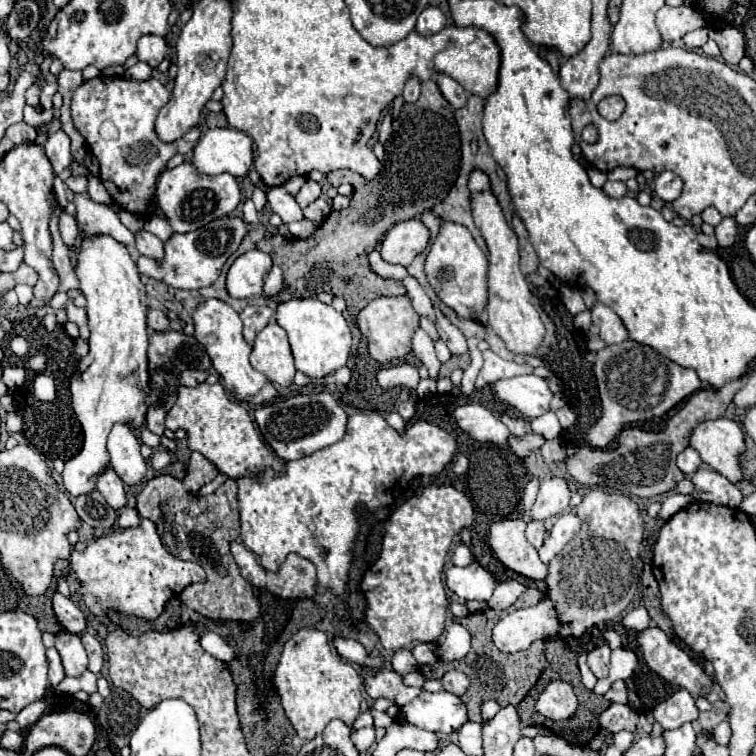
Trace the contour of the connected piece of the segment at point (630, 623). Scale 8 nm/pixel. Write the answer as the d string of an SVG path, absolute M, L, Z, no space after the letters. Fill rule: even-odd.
M636 606L634 610L630 610L622 620L620 624L628 630L636 630L636 632L642 632L650 626L650 616L648 616L648 610L644 606Z

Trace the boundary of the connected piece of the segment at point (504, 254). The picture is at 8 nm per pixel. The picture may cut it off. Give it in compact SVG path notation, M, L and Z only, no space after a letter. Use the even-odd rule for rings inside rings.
M474 170L470 174L470 190L472 190L472 212L474 212L474 222L480 228L486 244L488 244L488 260L490 260L490 270L488 270L488 326L502 338L506 348L512 354L520 356L534 356L544 334L544 322L540 320L538 310L532 304L532 292L528 286L526 276L520 272L518 266L518 238L516 232L508 226L502 208L498 206L496 196L490 190L488 176L480 170Z

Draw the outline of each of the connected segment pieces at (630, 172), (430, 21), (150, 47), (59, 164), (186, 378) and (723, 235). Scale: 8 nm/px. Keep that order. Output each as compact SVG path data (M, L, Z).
M622 166L622 168L614 168L612 172L608 172L608 178L610 178L610 180L622 180L622 182L626 182L626 180L630 180L630 178L636 178L636 174L638 174L636 168L632 168L632 166Z
M430 6L426 8L420 16L418 16L418 22L416 22L416 30L422 34L422 36L432 36L436 32L440 32L442 28L448 26L448 18L446 14L436 8L436 6Z
M152 34L142 36L138 40L138 60L156 68L166 58L166 48L168 48L168 44L164 38L152 36Z
M58 130L56 134L52 134L46 144L44 144L46 156L50 158L56 174L60 174L66 166L70 166L72 156L70 156L70 138L66 136L64 130Z
M184 370L182 374L180 374L180 384L182 386L198 386L198 384L202 384L204 380L206 380L206 372L202 372L202 370Z
M722 218L722 222L716 226L716 238L718 238L718 246L730 248L736 240L736 220Z

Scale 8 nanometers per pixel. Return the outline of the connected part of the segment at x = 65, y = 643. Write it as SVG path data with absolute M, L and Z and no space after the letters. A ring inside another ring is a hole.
M58 632L56 634L56 650L62 656L62 664L66 670L66 676L82 676L88 668L88 656L84 650L84 644L80 636L72 632Z

